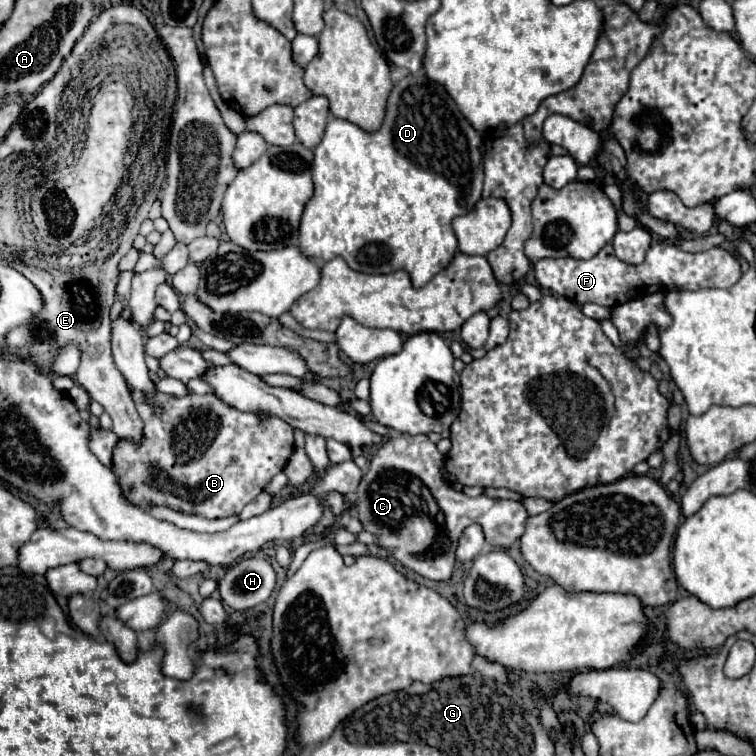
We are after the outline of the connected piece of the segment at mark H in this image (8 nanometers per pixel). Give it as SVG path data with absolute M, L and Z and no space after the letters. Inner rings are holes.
M245 557L227 567L219 579L219 597L223 605L235 611L247 611L265 603L275 589L275 571L269 561Z

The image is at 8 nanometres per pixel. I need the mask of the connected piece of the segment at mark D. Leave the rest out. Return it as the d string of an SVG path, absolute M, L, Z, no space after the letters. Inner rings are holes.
M421 71L393 85L383 125L377 131L367 133L349 121L329 119L325 137L315 147L315 195L305 205L301 217L301 251L319 261L331 261L339 255L351 269L361 273L393 273L405 269L415 287L425 285L449 265L457 251L457 237L453 235L451 221L469 213L481 199L481 143L481 133L461 115L445 87L431 81Z

